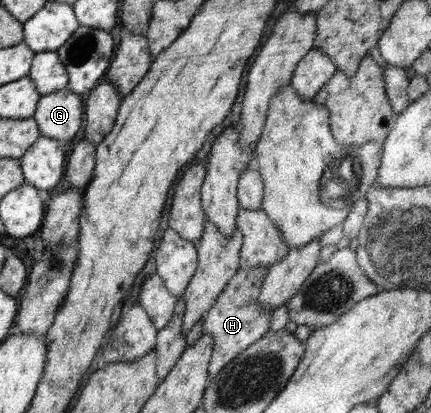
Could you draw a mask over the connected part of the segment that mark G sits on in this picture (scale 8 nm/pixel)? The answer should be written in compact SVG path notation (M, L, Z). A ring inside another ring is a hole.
M66 87L52 94L41 95L32 117L42 136L65 143L80 130L84 111L79 95Z

